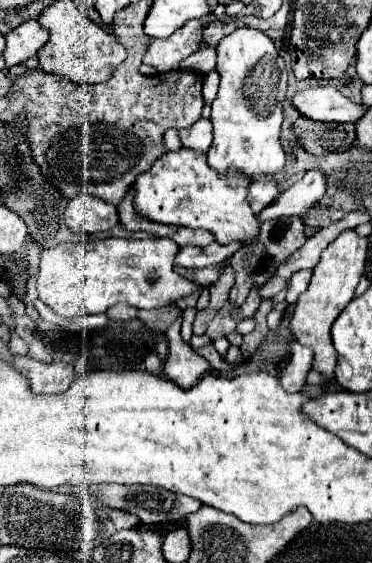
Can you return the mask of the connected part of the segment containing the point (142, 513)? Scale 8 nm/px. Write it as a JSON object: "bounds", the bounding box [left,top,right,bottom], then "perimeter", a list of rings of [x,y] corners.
{"bounds":[87,483,201,523],"perimeter":[[[107,483],[107,485],[89,485],[87,487],[87,495],[101,501],[101,505],[111,507],[111,509],[121,509],[127,511],[135,517],[139,517],[143,523],[165,523],[165,521],[175,521],[181,523],[187,519],[189,513],[195,513],[197,509],[201,509],[201,501],[187,497],[187,495],[175,495],[167,489],[161,487],[151,487],[151,485],[115,485],[115,483]]]}

